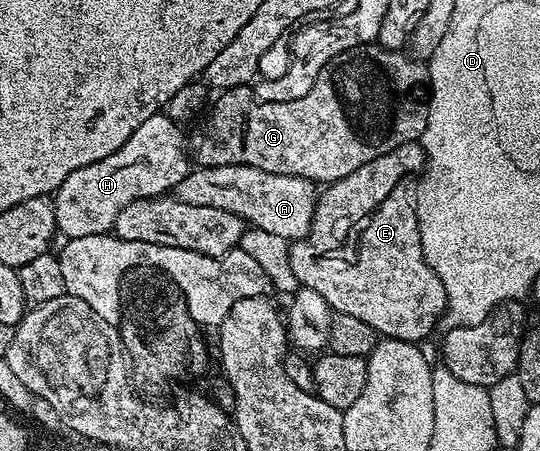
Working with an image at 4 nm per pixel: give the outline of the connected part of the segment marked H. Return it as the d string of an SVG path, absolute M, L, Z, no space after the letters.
M166 113L149 117L145 125L140 125L137 133L109 157L77 169L61 181L59 188L53 192L55 205L55 229L64 240L77 237L106 235L117 221L117 213L134 199L153 199L168 194L188 173L193 170L185 135Z

